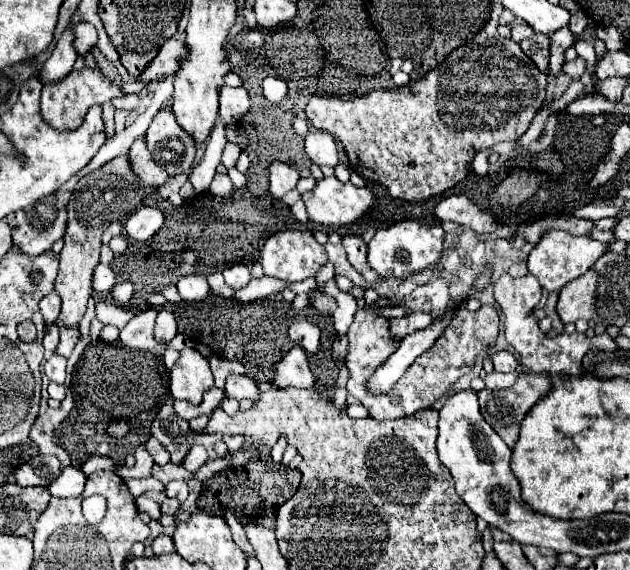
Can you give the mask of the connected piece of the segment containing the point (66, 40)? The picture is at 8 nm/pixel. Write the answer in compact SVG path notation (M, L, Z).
M73 21L65 27L61 33L61 39L57 41L51 57L43 65L43 83L55 83L69 75L73 63L77 59L77 51L73 51Z

